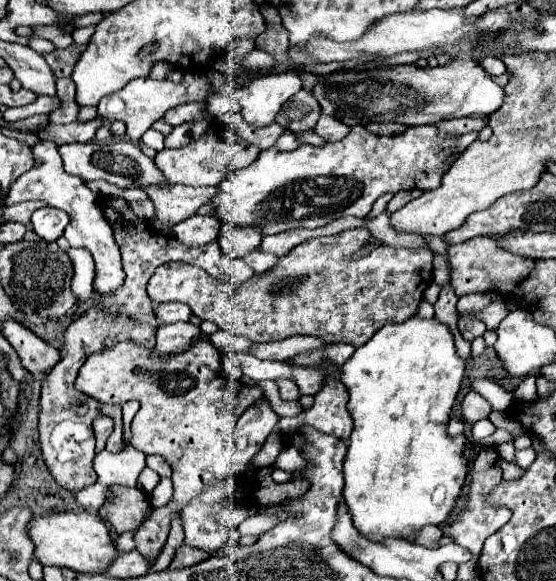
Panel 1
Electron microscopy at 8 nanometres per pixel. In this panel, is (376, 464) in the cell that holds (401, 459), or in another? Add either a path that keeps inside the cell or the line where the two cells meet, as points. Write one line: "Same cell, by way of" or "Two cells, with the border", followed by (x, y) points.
Same cell, by way of (388, 463)

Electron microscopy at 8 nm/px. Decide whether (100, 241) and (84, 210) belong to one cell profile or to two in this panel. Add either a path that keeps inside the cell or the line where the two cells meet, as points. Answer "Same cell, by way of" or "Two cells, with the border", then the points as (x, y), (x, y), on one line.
Same cell, by way of (88, 228)

